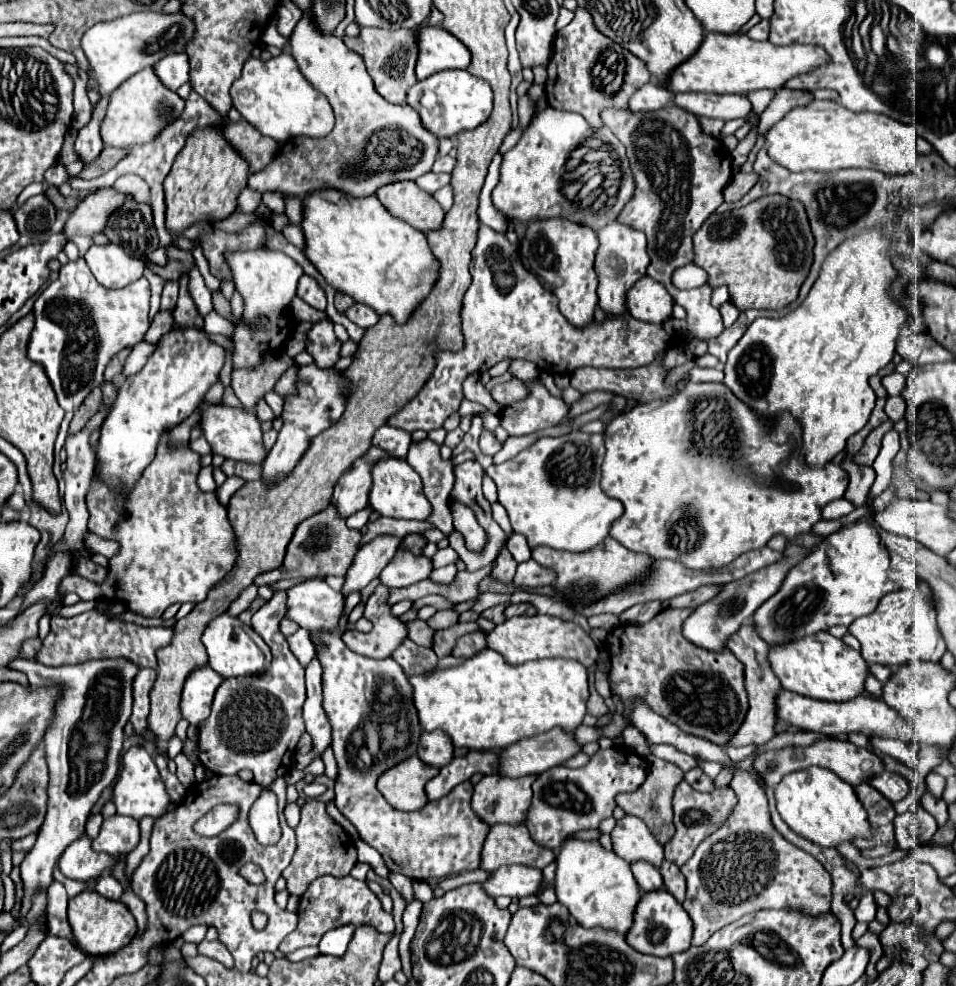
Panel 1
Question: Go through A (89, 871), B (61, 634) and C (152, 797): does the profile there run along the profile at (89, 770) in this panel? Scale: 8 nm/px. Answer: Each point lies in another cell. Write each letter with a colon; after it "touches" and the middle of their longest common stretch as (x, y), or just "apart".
A: touches (67, 847)
B: touches (87, 661)
C: touches (119, 769)

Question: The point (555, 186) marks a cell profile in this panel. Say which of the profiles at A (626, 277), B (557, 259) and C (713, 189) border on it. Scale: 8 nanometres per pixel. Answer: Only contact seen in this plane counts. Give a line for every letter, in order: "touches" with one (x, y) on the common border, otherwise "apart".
A: touches (607, 223)
B: touches (556, 217)
C: touches (629, 198)

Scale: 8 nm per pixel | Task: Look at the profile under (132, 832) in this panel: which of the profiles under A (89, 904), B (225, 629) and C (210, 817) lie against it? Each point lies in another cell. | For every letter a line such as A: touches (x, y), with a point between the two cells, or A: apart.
A: apart
B: apart
C: apart

